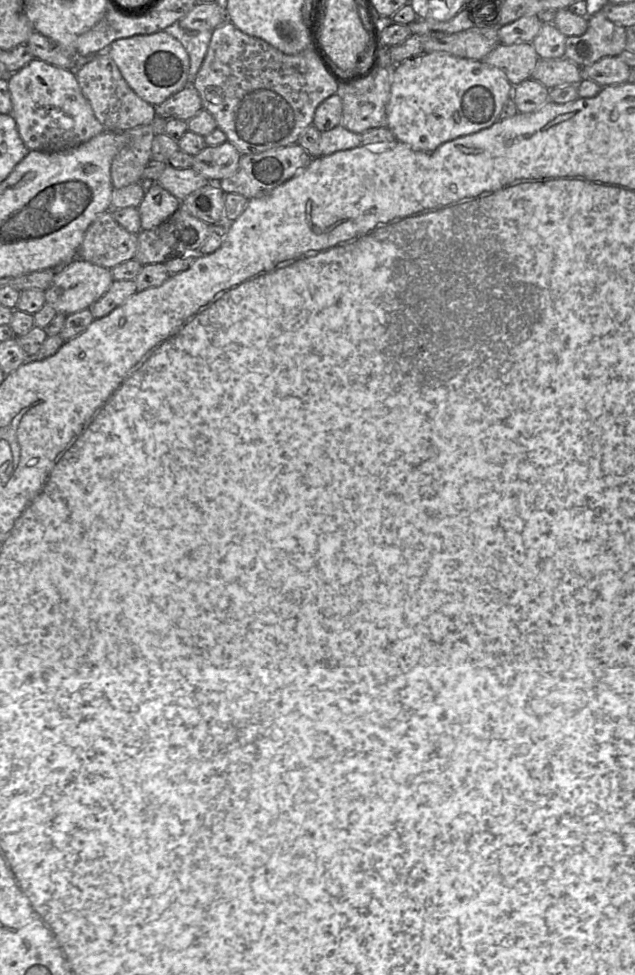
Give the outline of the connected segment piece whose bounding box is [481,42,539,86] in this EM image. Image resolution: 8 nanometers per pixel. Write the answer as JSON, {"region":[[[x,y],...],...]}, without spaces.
{"region":[[[531,42],[499,44],[481,61],[503,71],[513,86],[531,78],[539,56]]]}

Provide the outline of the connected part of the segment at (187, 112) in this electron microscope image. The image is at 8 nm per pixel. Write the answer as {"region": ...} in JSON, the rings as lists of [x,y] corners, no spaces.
{"region":[[[187,84],[182,90],[155,106],[155,113],[158,118],[164,120],[188,121],[202,109],[202,101],[198,91],[193,87],[193,84]]]}

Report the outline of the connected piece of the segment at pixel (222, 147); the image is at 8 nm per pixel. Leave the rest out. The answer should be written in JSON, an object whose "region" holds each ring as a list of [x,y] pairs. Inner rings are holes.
{"region":[[[230,142],[207,146],[194,156],[191,166],[196,172],[209,180],[218,183],[232,176],[238,169],[241,153]]]}

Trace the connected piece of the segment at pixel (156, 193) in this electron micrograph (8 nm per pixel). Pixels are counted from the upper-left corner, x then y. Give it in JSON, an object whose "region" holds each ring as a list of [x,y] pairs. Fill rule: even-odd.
{"region":[[[157,182],[146,185],[144,198],[137,207],[143,230],[160,225],[181,207],[181,201]]]}

